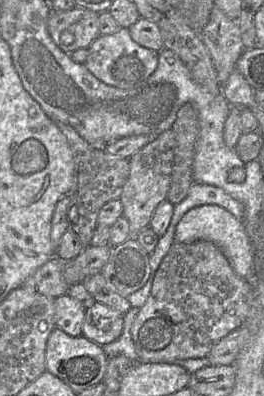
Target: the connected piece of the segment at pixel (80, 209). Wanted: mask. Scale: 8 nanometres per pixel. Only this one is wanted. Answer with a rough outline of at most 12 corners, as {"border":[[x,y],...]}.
{"border":[[56,122],[75,163],[69,231],[90,246],[99,210],[120,198],[129,159]]}

